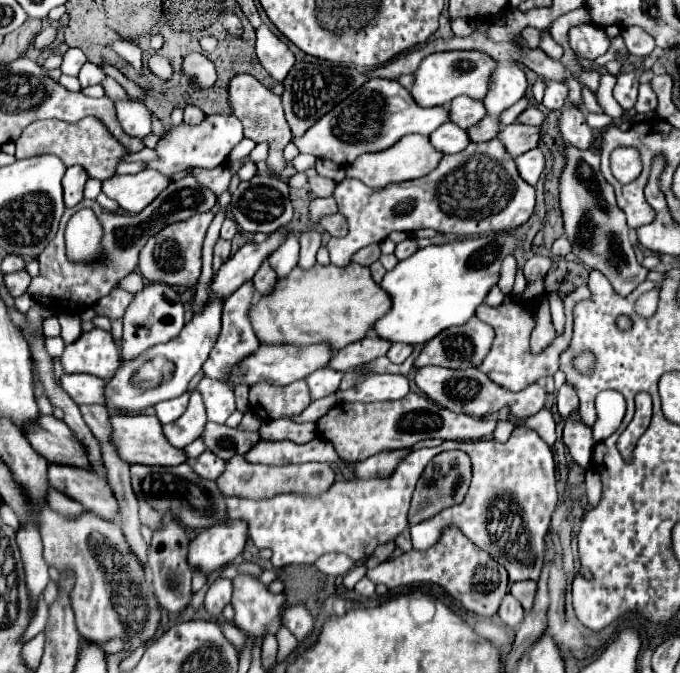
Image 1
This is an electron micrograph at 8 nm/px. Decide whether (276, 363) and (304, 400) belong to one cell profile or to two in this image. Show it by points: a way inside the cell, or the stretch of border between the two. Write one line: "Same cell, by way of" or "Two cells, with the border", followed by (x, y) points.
Two cells, with the border (249, 388), (262, 381), (283, 387), (302, 379), (306, 380)

